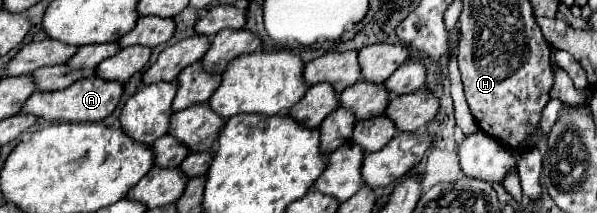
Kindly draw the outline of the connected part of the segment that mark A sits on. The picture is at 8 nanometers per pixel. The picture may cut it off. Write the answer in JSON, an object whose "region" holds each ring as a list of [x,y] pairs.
{"region":[[[91,77],[91,79],[81,79],[61,91],[43,91],[43,93],[31,95],[21,113],[31,113],[47,121],[75,121],[75,123],[103,121],[117,109],[121,95],[123,95],[123,83],[107,81],[101,77]]]}

